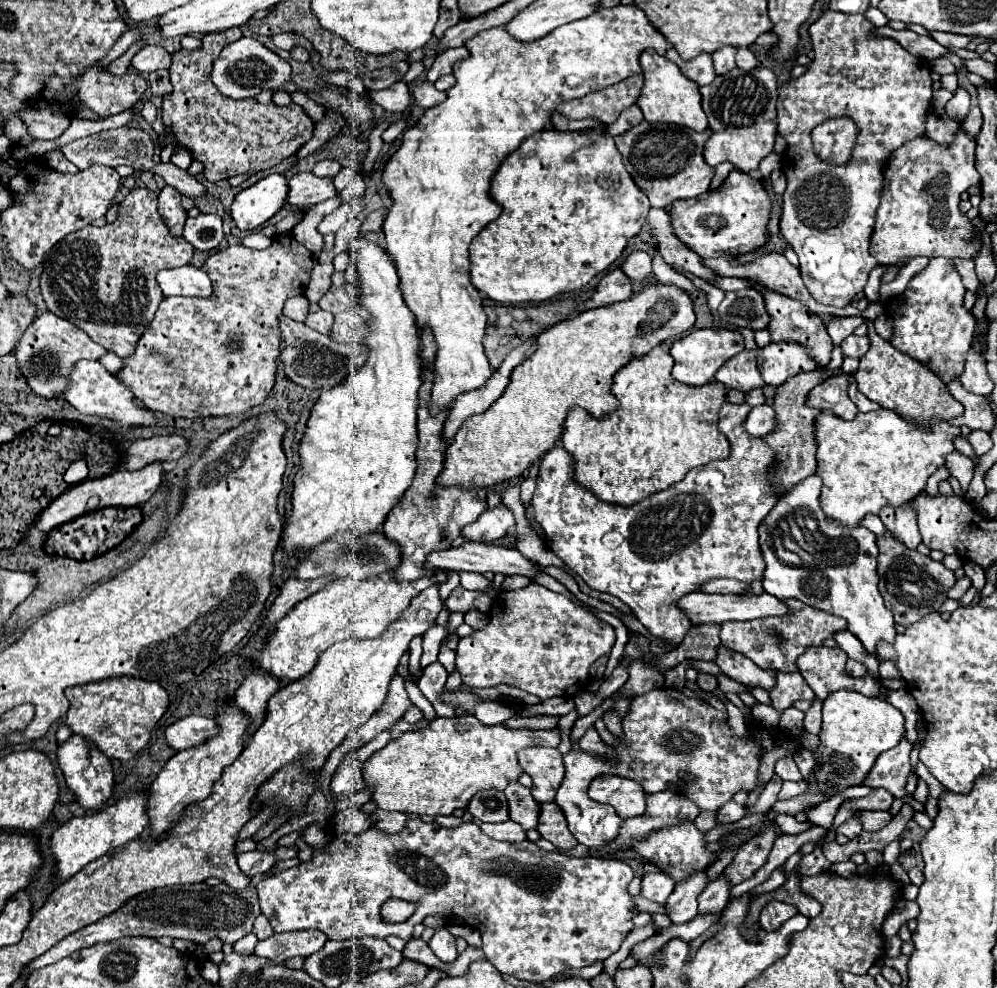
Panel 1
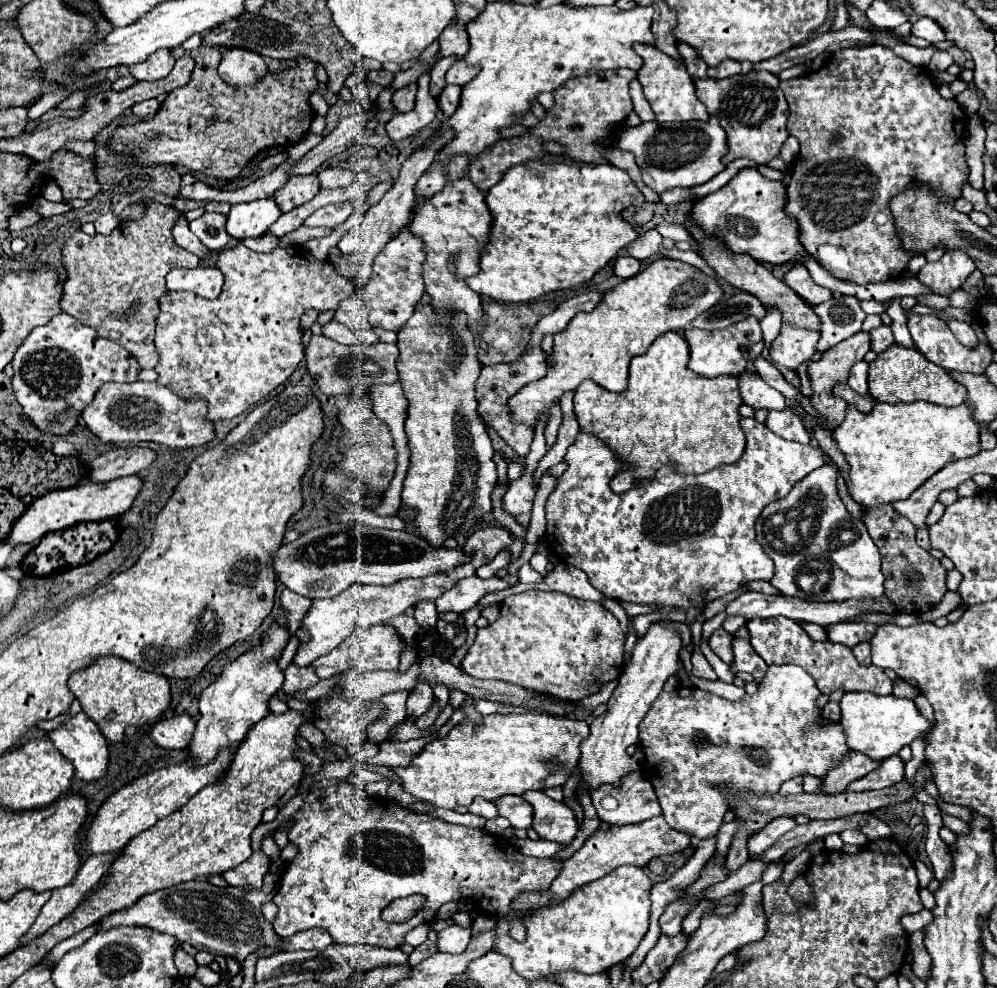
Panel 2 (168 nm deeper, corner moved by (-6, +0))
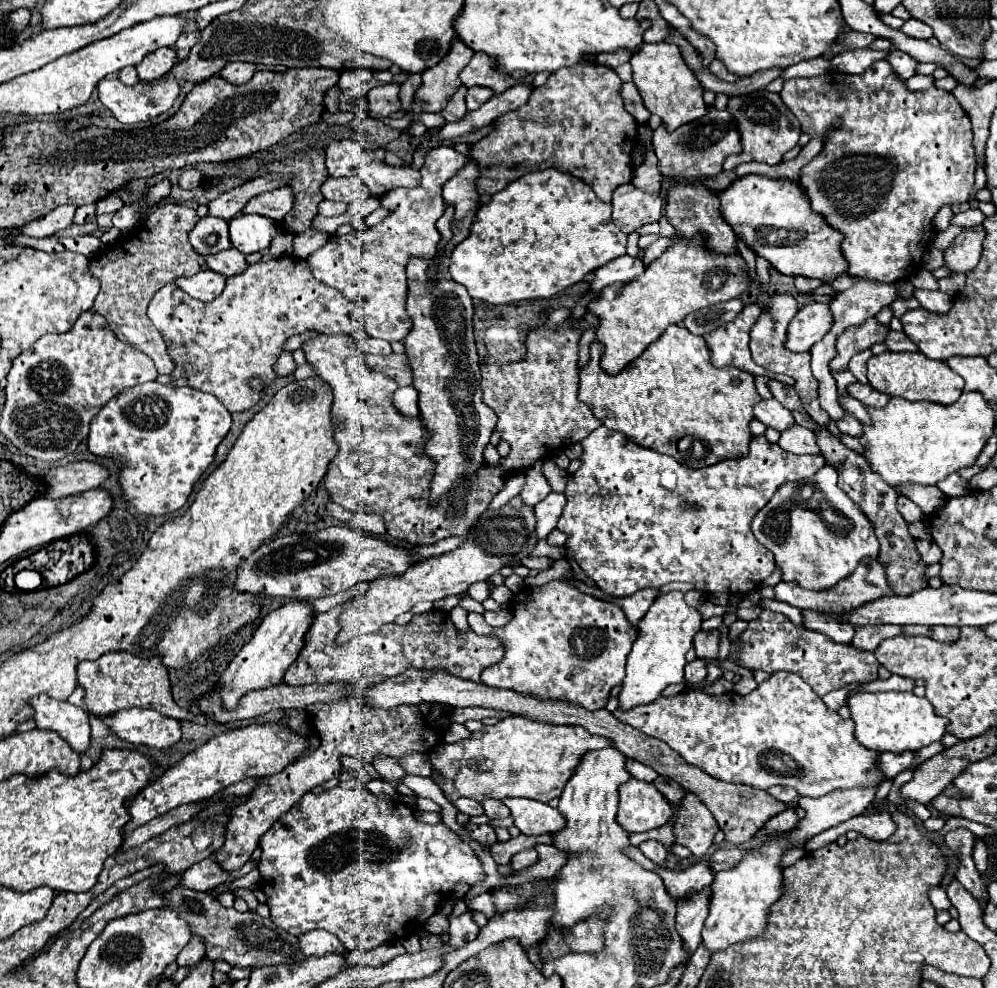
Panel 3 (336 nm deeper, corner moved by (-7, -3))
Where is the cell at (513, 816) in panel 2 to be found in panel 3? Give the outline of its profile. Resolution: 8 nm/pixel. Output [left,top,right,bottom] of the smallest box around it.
[482,800,510,818]

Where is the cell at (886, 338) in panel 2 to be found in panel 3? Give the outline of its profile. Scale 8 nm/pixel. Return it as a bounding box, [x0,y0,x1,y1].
[884,330,918,352]

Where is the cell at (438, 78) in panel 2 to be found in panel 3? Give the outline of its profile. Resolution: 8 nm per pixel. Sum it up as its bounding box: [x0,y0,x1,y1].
[440,86,468,122]

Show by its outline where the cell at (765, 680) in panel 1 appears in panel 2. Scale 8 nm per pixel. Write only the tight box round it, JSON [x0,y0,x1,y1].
[709,627,733,665]

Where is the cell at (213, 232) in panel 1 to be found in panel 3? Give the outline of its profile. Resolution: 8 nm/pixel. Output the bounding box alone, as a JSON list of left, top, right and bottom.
[190,216,232,256]

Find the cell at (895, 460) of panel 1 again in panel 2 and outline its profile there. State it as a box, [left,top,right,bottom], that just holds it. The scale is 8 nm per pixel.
[835,401,981,507]

